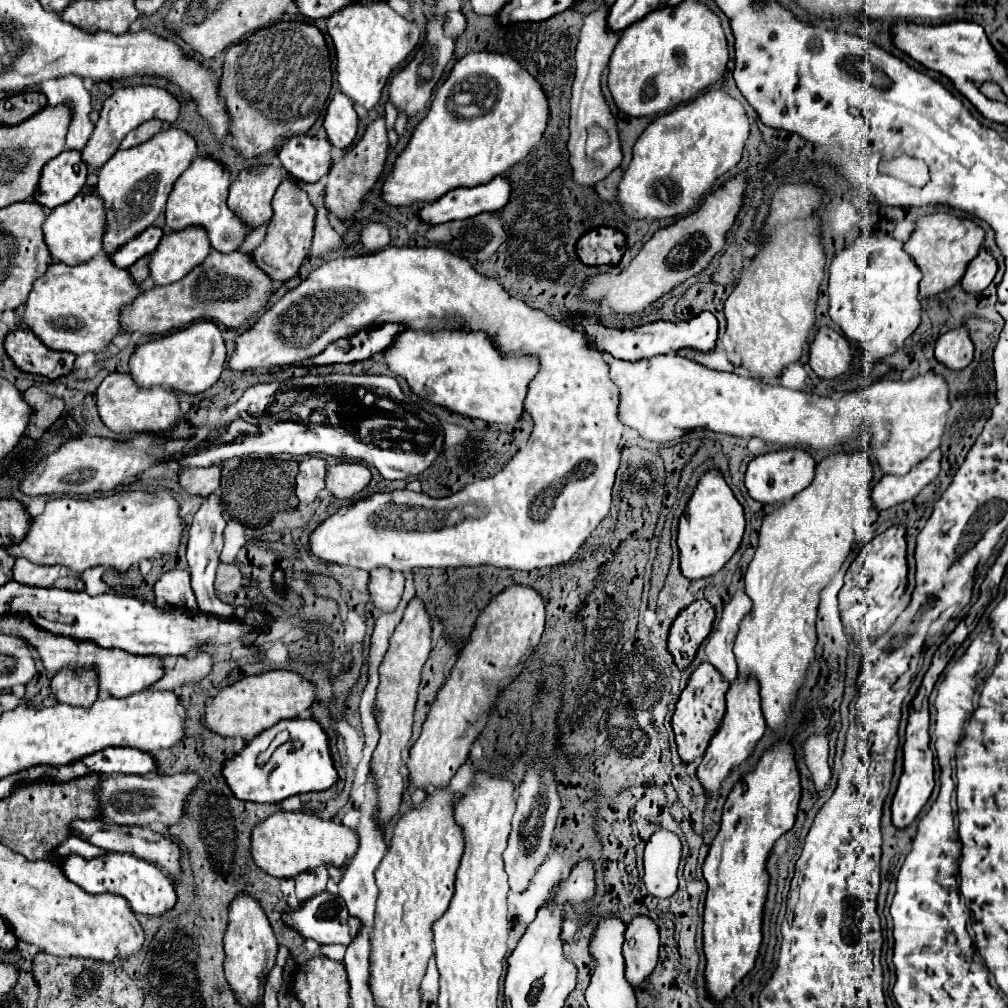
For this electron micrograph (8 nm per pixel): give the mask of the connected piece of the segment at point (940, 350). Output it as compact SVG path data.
M958 328L942 334L936 340L936 360L950 370L964 370L974 358L974 344L968 330Z

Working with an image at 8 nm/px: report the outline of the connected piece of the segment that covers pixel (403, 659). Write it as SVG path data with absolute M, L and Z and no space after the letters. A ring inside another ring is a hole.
M412 598L404 610L402 622L394 630L390 638L390 648L380 664L380 686L376 694L376 706L380 708L378 730L380 742L372 756L372 770L378 774L378 822L386 824L400 806L402 792L404 792L404 750L410 744L412 736L412 718L414 718L414 704L416 692L420 684L420 670L432 652L432 624L430 612L420 598Z

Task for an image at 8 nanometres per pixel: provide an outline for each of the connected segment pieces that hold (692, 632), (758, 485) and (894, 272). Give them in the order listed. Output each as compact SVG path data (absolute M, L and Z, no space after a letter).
M696 600L678 614L670 628L668 650L680 670L690 666L702 640L710 634L714 620L716 610L710 606L708 600Z
M778 450L778 452L762 454L748 464L748 470L746 470L748 494L764 506L766 504L784 504L792 500L798 492L810 486L814 478L814 468L816 468L816 462L804 450Z
M894 236L858 238L854 244L836 252L830 264L828 314L842 328L844 336L860 346L860 362L866 370L872 370L876 360L900 350L904 340L918 328L920 280L922 272L918 264L914 264L902 250L902 242Z

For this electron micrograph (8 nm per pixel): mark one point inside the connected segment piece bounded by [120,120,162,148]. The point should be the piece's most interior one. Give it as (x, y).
(145, 131)

